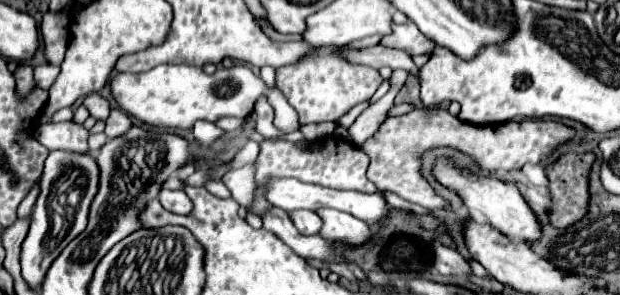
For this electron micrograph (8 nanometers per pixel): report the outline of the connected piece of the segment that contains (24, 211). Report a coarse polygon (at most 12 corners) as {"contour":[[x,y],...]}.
{"contour":[[35,185],[29,197],[19,205],[19,219],[27,219],[39,195]]}

